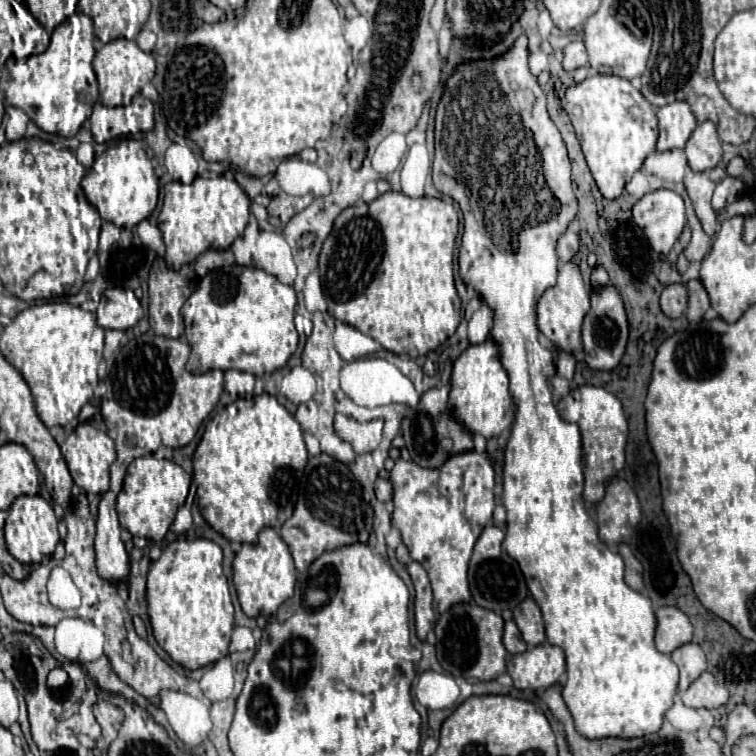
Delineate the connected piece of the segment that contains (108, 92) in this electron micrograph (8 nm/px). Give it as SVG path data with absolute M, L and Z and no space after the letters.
M117 38L107 42L93 60L93 70L97 74L99 100L105 106L125 106L131 98L141 92L145 84L149 84L155 76L155 58L143 52L135 40Z

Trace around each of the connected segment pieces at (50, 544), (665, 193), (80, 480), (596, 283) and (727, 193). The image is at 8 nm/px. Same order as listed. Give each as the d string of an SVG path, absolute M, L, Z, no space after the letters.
M19 496L9 508L9 516L5 520L5 540L13 558L23 564L43 562L51 558L55 546L59 544L59 520L51 508L51 504L41 496Z
M655 190L645 194L635 206L633 206L633 220L637 222L637 226L645 232L647 240L651 238L651 248L659 254L669 254L669 250L673 248L673 244L677 242L677 238L683 232L685 226L685 206L683 206L683 198L671 190Z
M79 424L61 445L61 452L69 466L73 482L81 490L91 492L91 494L103 494L105 490L109 490L109 472L107 470L115 462L115 446L113 446L113 440L105 432L95 430L89 424Z
M599 266L599 268L595 268L593 270L593 274L591 274L591 288L593 290L601 290L603 286L607 286L609 284L609 276L607 276L607 272Z
M727 176L723 182L719 182L715 192L713 192L713 208L715 208L715 212L719 208L727 206L729 202L735 202L739 198L741 190L743 190L743 182L739 178Z

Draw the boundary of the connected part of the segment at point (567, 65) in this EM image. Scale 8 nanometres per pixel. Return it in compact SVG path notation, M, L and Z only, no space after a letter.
M573 40L571 44L565 46L565 58L563 58L563 68L567 72L579 68L579 66L587 66L587 50L583 40Z

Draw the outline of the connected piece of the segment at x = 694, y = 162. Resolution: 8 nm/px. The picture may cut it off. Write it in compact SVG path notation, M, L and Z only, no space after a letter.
M703 122L695 128L685 146L685 154L693 172L713 170L715 166L721 164L723 148L713 122Z

